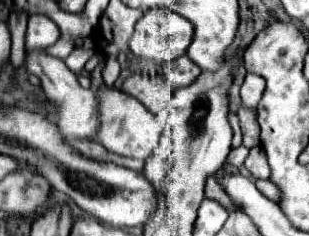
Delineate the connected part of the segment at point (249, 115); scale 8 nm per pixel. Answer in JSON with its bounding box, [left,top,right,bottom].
[238,107,260,149]

